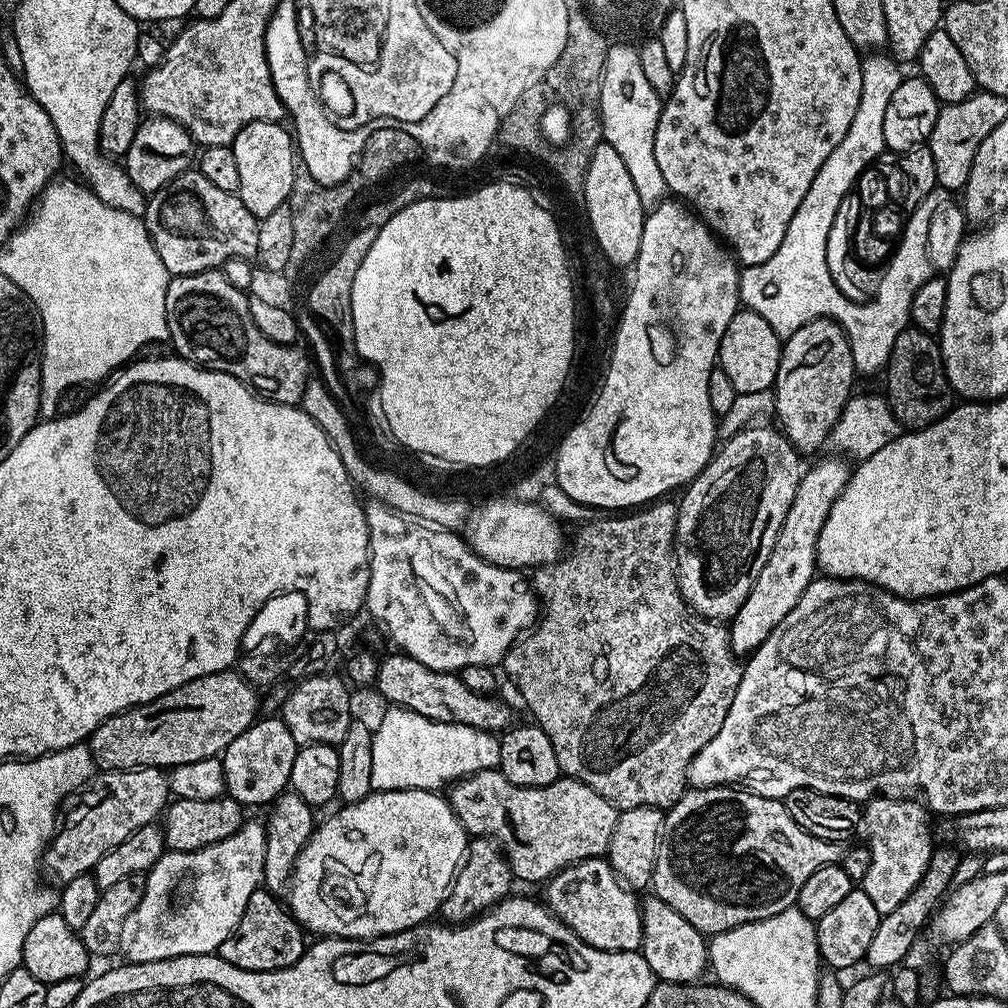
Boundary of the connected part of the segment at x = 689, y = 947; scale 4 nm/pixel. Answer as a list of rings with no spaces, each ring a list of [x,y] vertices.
[[[654,894],[643,897],[640,906],[640,922],[642,955],[657,981],[669,980],[675,984],[690,984],[703,977],[700,975],[709,967],[708,940],[705,933],[690,926],[690,922],[686,922],[686,918],[678,914],[678,910],[674,910]]]

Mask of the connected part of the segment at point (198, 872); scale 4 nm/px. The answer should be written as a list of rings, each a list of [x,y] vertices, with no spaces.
[[[241,833],[228,836],[226,839],[201,848],[199,852],[167,851],[148,870],[145,875],[144,892],[141,891],[134,912],[135,920],[141,930],[138,942],[125,945],[131,963],[145,964],[148,961],[168,960],[178,956],[211,955],[219,948],[236,929],[237,922],[245,912],[246,902],[256,889],[252,856],[242,851]]]

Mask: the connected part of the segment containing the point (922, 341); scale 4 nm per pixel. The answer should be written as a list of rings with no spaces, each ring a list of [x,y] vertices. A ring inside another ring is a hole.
[[[907,327],[898,334],[894,350],[886,365],[888,392],[886,399],[896,420],[908,430],[930,426],[954,406],[954,393],[942,362],[940,345],[936,336],[914,327]]]

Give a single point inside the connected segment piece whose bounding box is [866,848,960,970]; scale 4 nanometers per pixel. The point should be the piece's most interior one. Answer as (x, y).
(898, 930)

